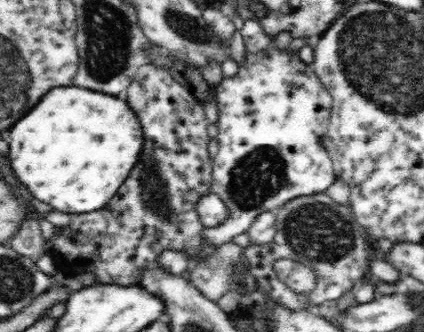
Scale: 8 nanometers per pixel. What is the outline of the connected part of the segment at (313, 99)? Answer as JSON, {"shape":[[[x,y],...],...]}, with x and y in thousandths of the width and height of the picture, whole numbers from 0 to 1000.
{"shape":[[[592,60],[575,66],[575,78],[568,90],[573,123],[578,127],[578,169],[583,190],[573,193],[571,205],[580,211],[566,211],[561,226],[547,229],[547,235],[528,238],[524,247],[509,256],[509,316],[517,331],[517,358],[509,367],[514,407],[509,428],[514,431],[514,458],[500,482],[500,548],[495,578],[512,584],[524,605],[528,620],[540,639],[538,657],[514,675],[507,684],[483,684],[479,708],[472,711],[472,726],[481,744],[493,744],[505,735],[509,744],[521,735],[535,732],[538,723],[547,723],[552,711],[561,711],[575,699],[583,699],[585,684],[599,669],[618,639],[646,639],[660,620],[679,611],[684,602],[703,596],[705,590],[736,590],[750,581],[764,581],[771,566],[778,566],[790,551],[792,521],[788,518],[788,497],[778,467],[769,446],[764,446],[762,416],[776,383],[776,361],[781,352],[781,325],[785,313],[785,295],[774,277],[774,268],[755,247],[741,220],[741,205],[726,205],[722,193],[712,193],[698,169],[679,169],[675,157],[656,157],[646,151],[637,111],[623,93],[618,81],[608,75],[608,66]]]}

